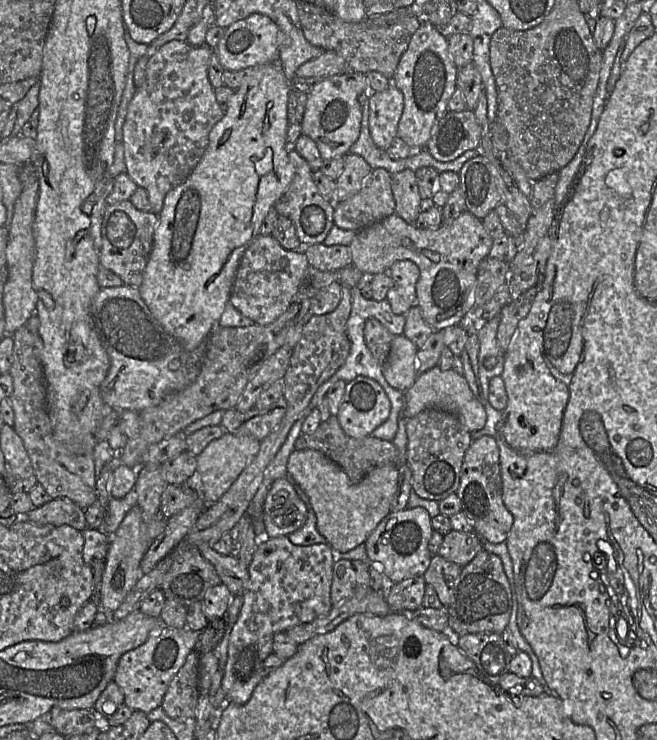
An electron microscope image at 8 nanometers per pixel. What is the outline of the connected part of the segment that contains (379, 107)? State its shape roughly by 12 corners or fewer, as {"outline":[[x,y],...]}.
{"outline":[[391,82],[370,93],[369,130],[387,151],[397,137],[404,96]]}

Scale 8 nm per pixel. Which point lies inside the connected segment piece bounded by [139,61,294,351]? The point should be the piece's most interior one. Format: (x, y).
(207, 223)

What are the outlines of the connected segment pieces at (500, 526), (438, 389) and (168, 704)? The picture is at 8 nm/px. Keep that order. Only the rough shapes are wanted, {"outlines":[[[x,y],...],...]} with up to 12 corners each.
{"outlines":[[[494,437],[472,440],[456,494],[483,542],[506,542]],[[438,365],[405,391],[402,415],[456,415],[470,433],[486,411],[465,377]],[[192,650],[162,701],[177,722],[196,717],[199,656]]]}

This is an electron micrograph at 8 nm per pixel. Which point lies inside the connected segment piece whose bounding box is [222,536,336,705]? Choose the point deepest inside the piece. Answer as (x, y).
(289, 584)

